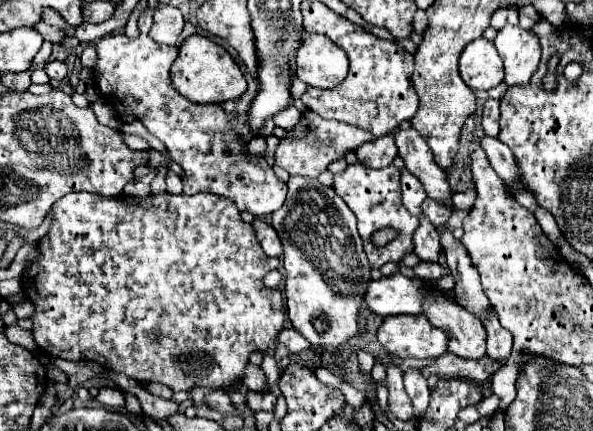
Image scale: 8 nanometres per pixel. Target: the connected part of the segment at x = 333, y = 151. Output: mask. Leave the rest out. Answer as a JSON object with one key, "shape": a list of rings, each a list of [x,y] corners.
{"shape":[[[308,110],[306,114],[302,114],[296,128],[290,130],[286,138],[280,140],[274,160],[290,176],[298,174],[298,176],[308,176],[308,178],[318,178],[332,160],[342,158],[346,150],[356,150],[362,142],[372,140],[372,138],[374,138],[372,134],[366,134],[364,130],[358,130],[356,126],[346,126],[344,122],[338,122],[338,120],[326,120]]]}

